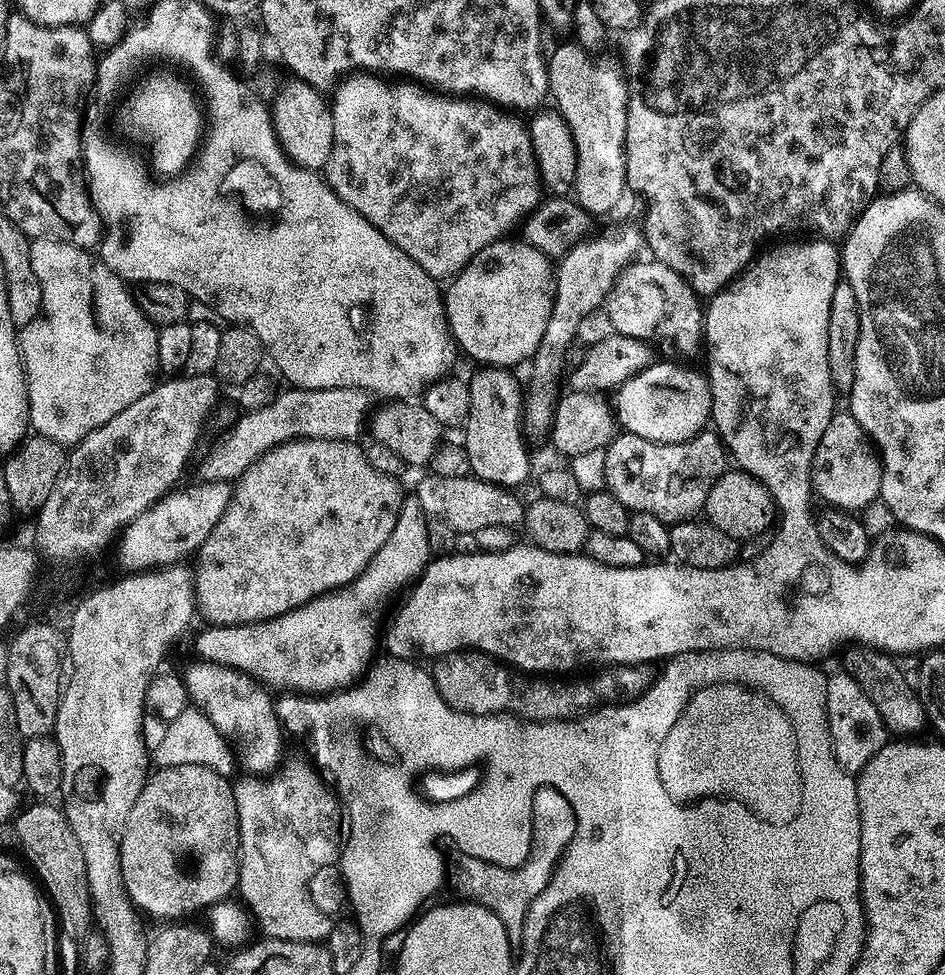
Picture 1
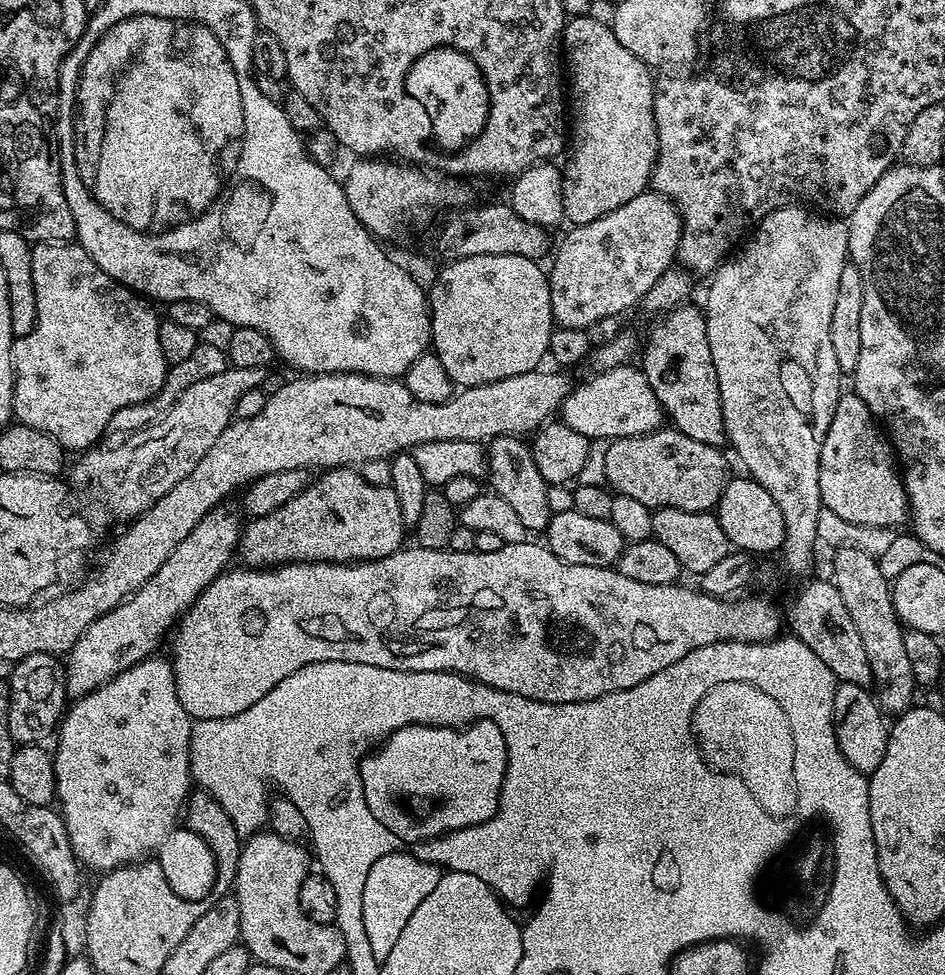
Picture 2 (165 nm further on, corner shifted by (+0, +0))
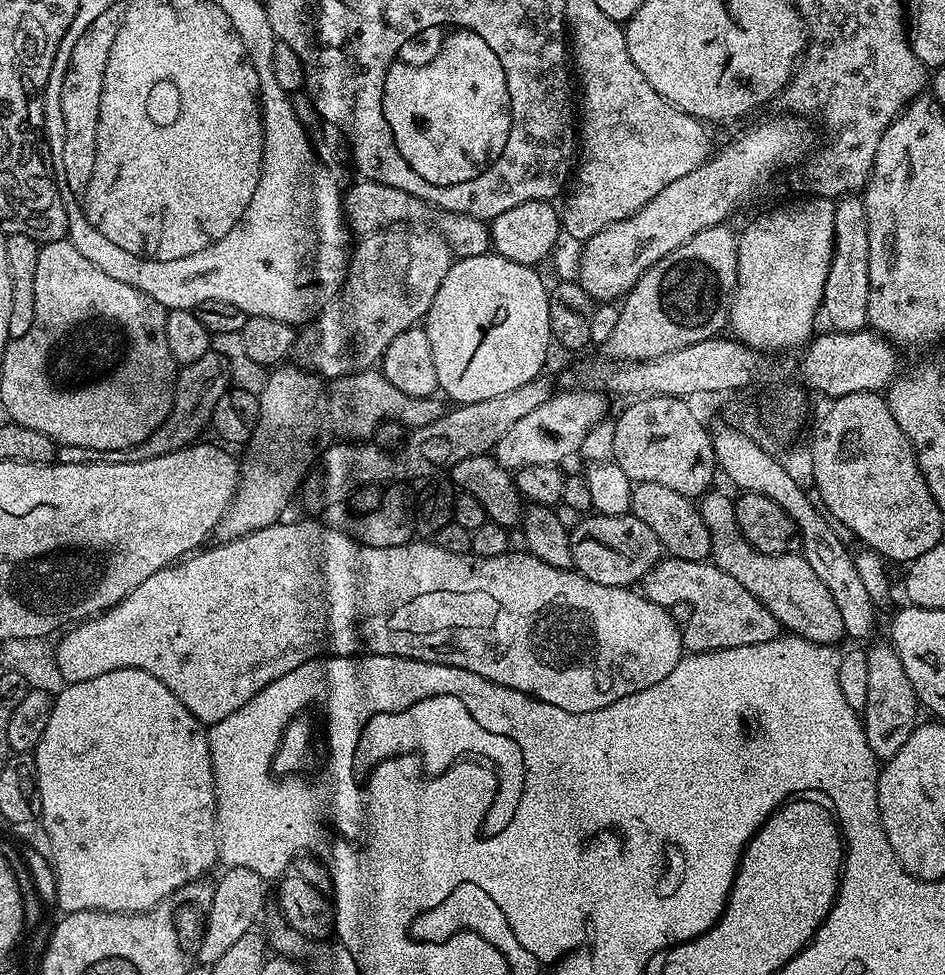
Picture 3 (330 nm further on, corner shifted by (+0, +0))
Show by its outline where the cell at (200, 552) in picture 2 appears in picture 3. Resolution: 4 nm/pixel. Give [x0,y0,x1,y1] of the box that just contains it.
[214,366,328,542]

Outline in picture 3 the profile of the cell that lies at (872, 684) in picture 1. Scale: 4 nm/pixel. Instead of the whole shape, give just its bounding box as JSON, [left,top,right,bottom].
[698,490,845,645]

